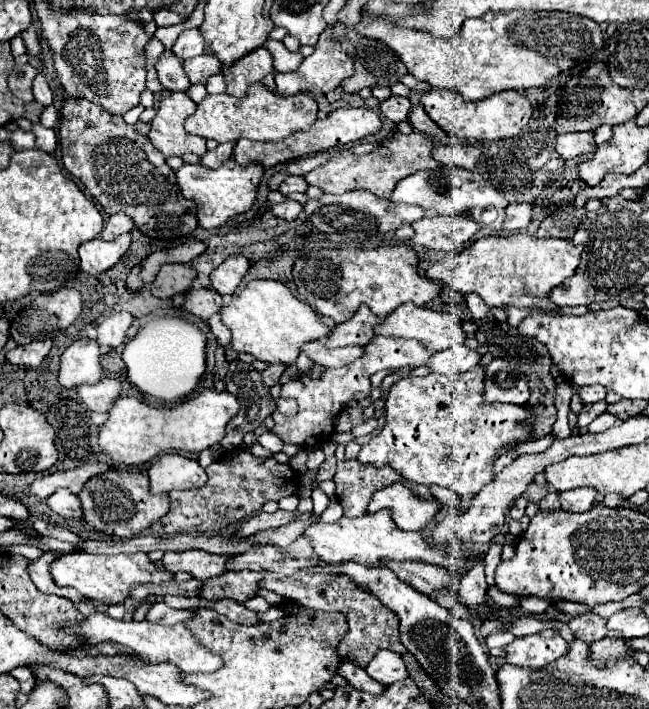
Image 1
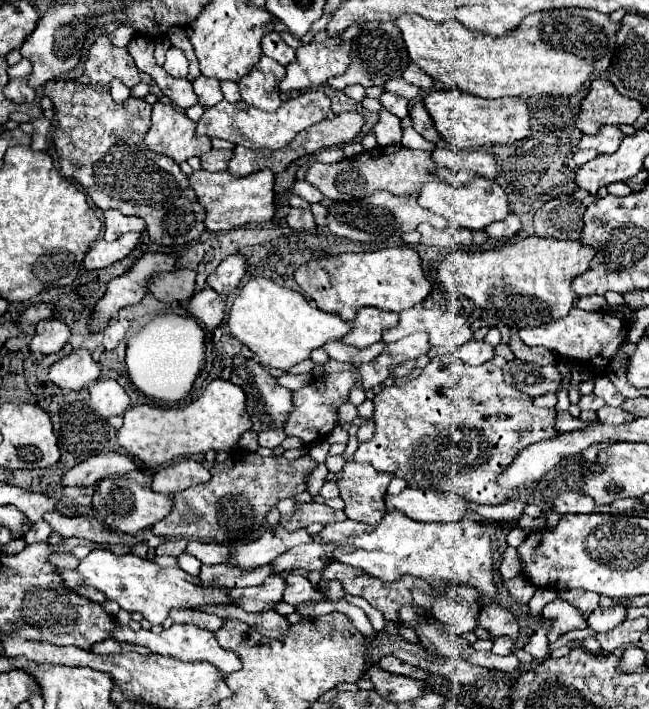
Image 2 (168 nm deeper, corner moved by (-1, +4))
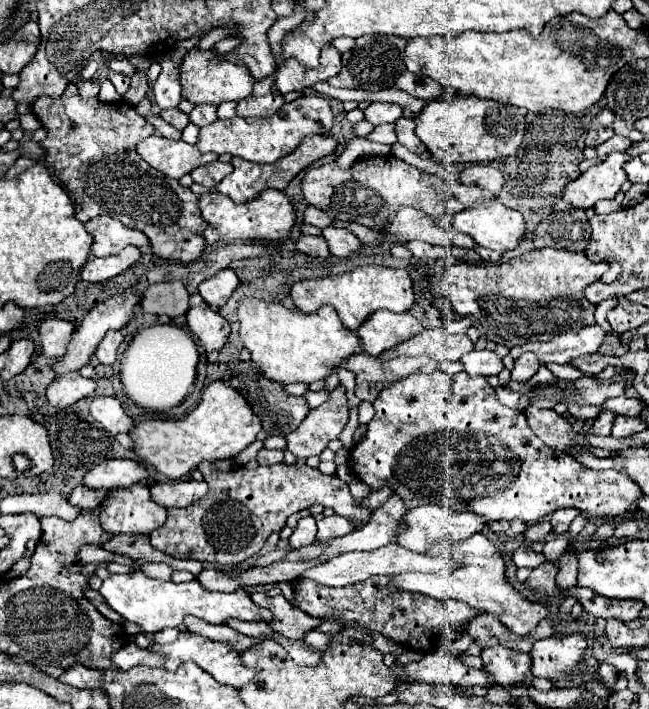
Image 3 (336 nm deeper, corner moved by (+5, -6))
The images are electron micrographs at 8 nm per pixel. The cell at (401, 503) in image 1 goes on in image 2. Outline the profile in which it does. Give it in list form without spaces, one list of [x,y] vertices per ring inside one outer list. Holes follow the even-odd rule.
[[[405,488],[401,494],[387,494],[385,508],[401,510],[417,522],[455,522],[465,514],[465,500],[453,492]]]

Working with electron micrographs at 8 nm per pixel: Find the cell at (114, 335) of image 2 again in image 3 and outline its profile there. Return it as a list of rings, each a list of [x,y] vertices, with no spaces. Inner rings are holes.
[[[111,330],[111,332],[97,344],[95,356],[99,358],[99,362],[101,362],[101,364],[113,364],[113,362],[117,360],[117,348],[119,348],[121,342],[123,342],[123,334]]]

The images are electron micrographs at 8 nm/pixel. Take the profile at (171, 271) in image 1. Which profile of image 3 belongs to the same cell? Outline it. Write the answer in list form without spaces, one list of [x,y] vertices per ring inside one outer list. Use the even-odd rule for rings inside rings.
[[[181,282],[153,284],[145,290],[141,308],[155,316],[183,316],[189,310],[189,292]]]

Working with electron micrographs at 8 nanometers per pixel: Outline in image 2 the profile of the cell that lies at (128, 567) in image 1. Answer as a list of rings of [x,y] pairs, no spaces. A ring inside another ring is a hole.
[[[93,550],[87,554],[77,572],[83,576],[83,584],[103,592],[109,600],[115,600],[127,612],[139,612],[151,624],[161,624],[173,608],[197,608],[203,604],[227,604],[227,592],[223,588],[205,588],[199,578],[189,576],[179,566],[163,568],[147,558],[135,554],[117,556],[109,550]]]

